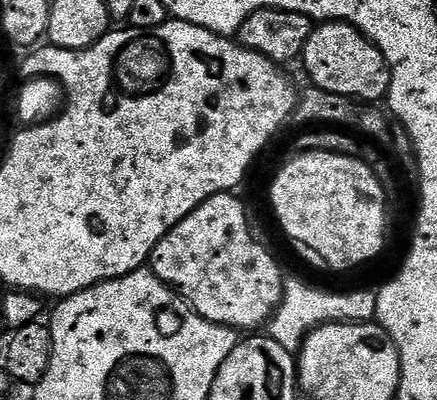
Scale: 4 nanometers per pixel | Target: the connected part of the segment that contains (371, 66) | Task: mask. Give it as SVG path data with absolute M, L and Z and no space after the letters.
M349 22L319 23L313 29L310 40L306 40L303 62L304 70L308 73L307 81L326 92L334 92L347 98L359 98L362 102L373 104L387 99L390 88L388 61L375 42Z

